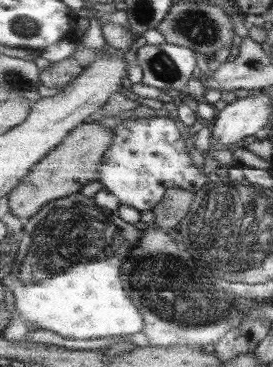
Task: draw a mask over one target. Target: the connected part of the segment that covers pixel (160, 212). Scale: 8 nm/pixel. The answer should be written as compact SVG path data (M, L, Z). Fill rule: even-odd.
M171 187L153 209L156 227L168 229L178 228L180 221L188 215L190 205L194 201L196 191L188 191L181 187Z

